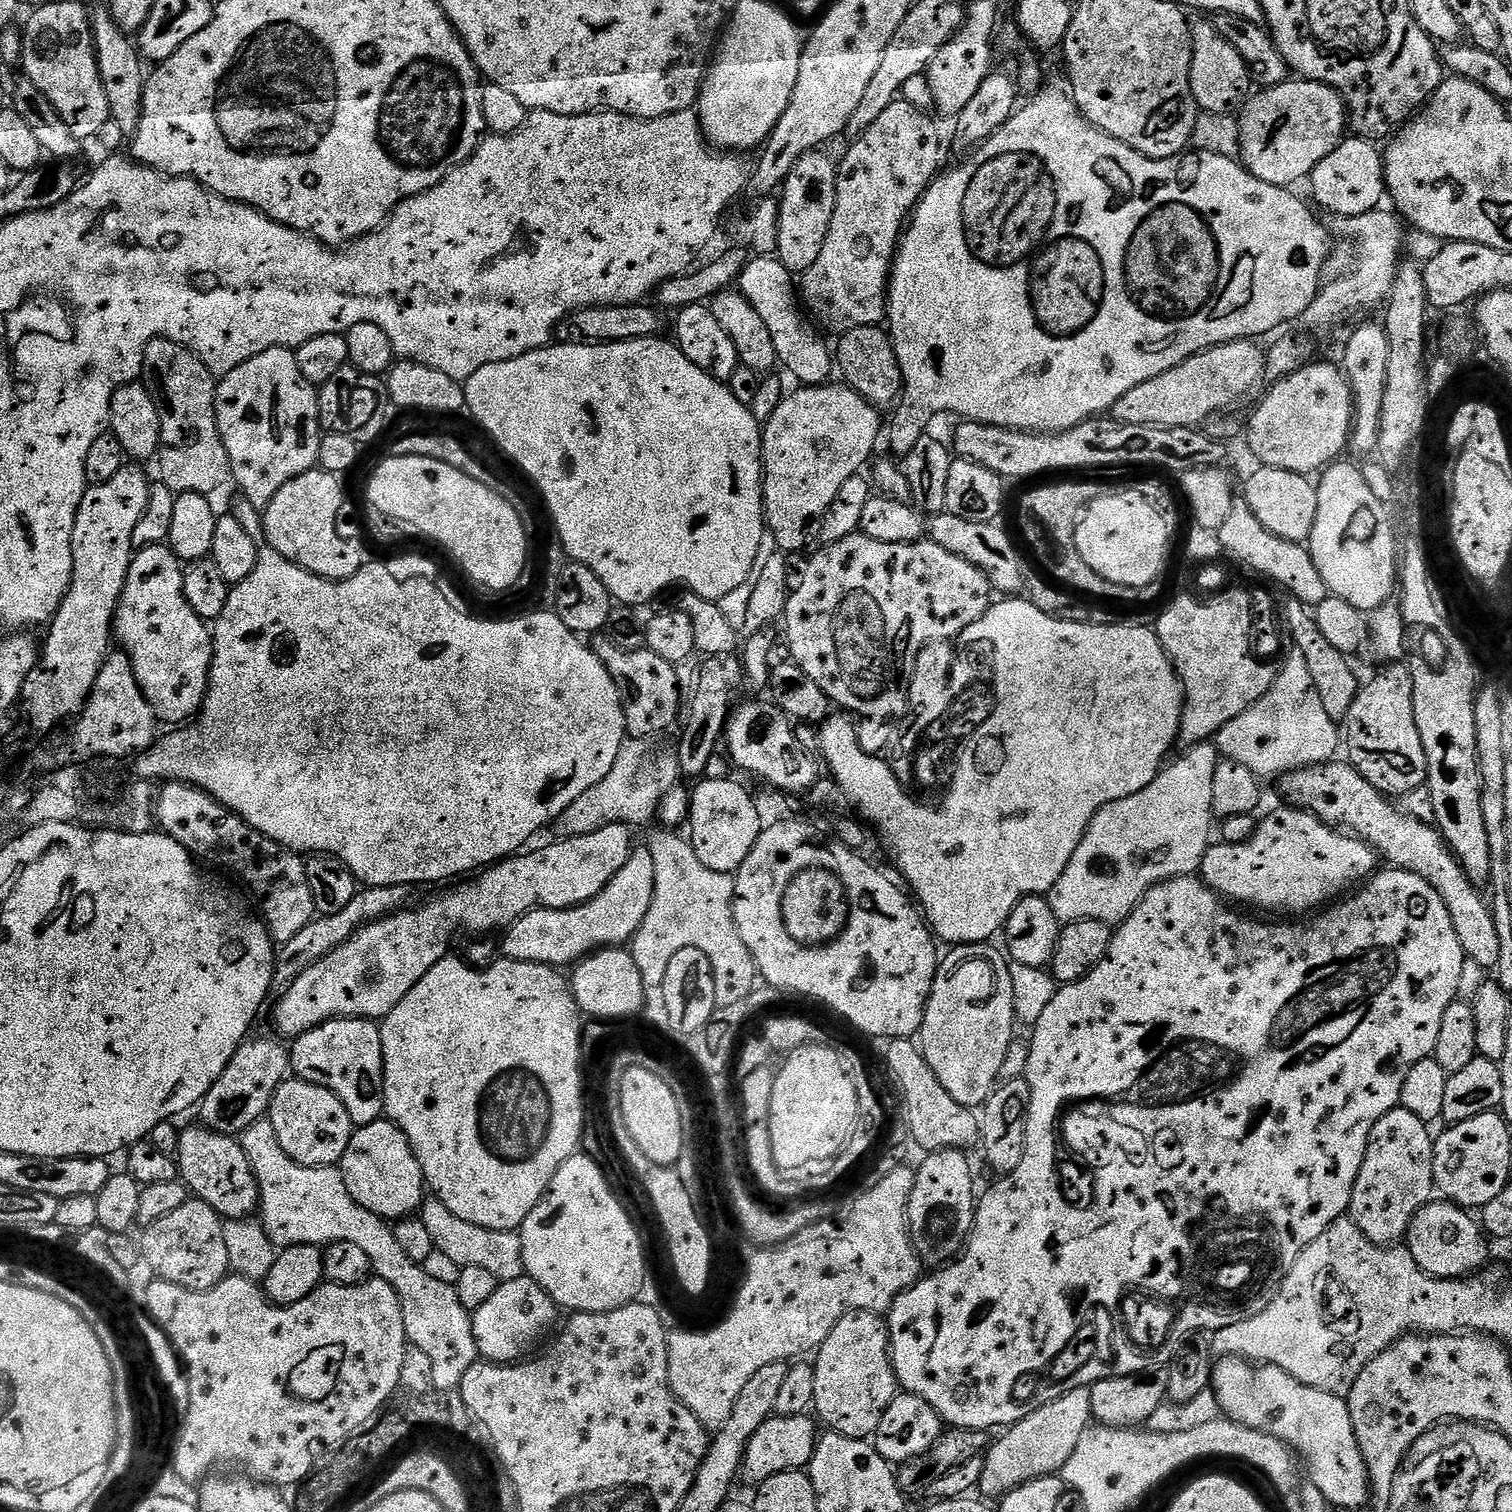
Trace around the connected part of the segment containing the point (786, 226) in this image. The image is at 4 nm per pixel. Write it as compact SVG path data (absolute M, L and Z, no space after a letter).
M820 150L807 152L796 163L794 170L790 170L778 196L780 217L774 256L793 274L802 274L818 262L818 254L822 254L822 246L830 230L830 218L834 218L838 164L835 159L832 161L822 153Z

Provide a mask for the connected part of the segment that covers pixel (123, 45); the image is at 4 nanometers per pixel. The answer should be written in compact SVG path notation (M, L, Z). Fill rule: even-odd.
M107 10L93 11L91 17L96 61L102 78L102 90L106 90L110 120L117 123L124 133L131 134L136 131L144 109L145 61L142 59L137 45L133 41L132 44L128 41L131 40L129 33L122 31L114 22L111 12Z

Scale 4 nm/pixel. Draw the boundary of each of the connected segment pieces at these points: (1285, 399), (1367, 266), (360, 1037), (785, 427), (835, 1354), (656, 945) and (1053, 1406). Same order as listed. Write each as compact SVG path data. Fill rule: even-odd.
M1309 362L1305 368L1299 368L1283 380L1277 380L1264 396L1264 401L1252 412L1248 420L1248 448L1260 459L1265 468L1290 470L1301 474L1316 474L1337 459L1343 448L1347 449L1352 435L1352 388L1348 377L1339 367L1332 364Z
M1384 211L1367 212L1361 216L1331 217L1330 231L1333 237L1340 239L1341 236L1344 240L1352 240L1353 246L1356 247L1356 257L1352 260L1352 268L1346 269L1341 276L1334 277L1329 284L1327 281L1314 298L1314 302L1310 302L1302 317L1305 333L1319 338L1326 332L1334 331L1351 312L1356 312L1359 308L1379 309L1387 301L1405 255L1405 225L1395 211Z
M345 1018L342 1020L328 1020L325 1024L320 1024L314 1030L310 1030L306 1034L295 1037L290 1044L290 1072L295 1079L305 1080L314 1086L322 1086L326 1090L330 1090L342 1102L342 1106L346 1106L346 1110L350 1114L353 1125L372 1124L374 1121L384 1116L384 1055L382 1054L382 1038L380 1037L379 1027L371 1020L354 1020Z
M827 382L816 387L800 386L797 392L787 395L774 410L774 414L763 425L764 442L764 519L770 535L776 539L776 547L785 554L811 549L819 541L822 518L830 510L830 502L842 485L857 475L868 459L873 459L872 451L876 443L881 443L881 413L869 404L863 396L843 382Z
M854 1310L838 1318L838 1326L826 1334L826 1342L820 1344L815 1356L815 1415L824 1419L831 1431L843 1436L855 1440L875 1437L882 1414L898 1395L885 1317L878 1312Z
M660 830L650 841L655 877L653 901L646 918L630 941L634 966L642 974L645 989L663 989L666 966L678 950L702 950L714 970L717 1009L735 1006L758 987L756 963L738 934L732 904L736 901L736 877L730 872L710 870L698 862L691 843L672 830Z
M1086 1388L1070 1390L1062 1394L1062 1398L1034 1410L1034 1414L1011 1425L1001 1435L1005 1435L1001 1440L991 1441L984 1456L979 1495L984 1498L1002 1498L1026 1482L1063 1473L1066 1462L1070 1462L1070 1454L1074 1454L1078 1446L1078 1438L1082 1438L1092 1423L1092 1393Z

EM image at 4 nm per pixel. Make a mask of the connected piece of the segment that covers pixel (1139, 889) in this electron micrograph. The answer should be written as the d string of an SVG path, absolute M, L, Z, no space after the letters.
M1212 742L1191 745L1187 751L1188 753L1181 760L1173 759L1167 767L1161 770L1158 778L1154 778L1154 782L1150 782L1150 786L1146 786L1146 790L1142 790L1138 794L1130 794L1130 798L1118 798L1118 802L1110 802L1106 806L1102 806L1102 810L1098 810L1098 814L1094 814L1082 842L1078 842L1078 850L1074 850L1074 858L1070 858L1070 866L1066 866L1066 870L1062 870L1062 878L1058 878L1058 882L1054 882L1054 886L1046 893L1046 898L1050 902L1050 910L1054 910L1054 914L1064 924L1073 924L1079 920L1093 920L1094 922L1106 922L1110 926L1119 926L1140 905L1144 895L1154 885L1160 884L1163 880L1172 880L1175 876L1191 876L1199 873L1202 858L1214 840L1212 803L1214 802L1214 770L1218 763L1218 753L1215 743Z

